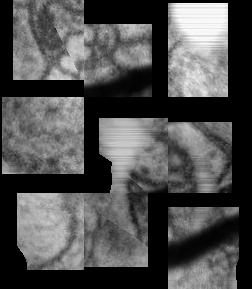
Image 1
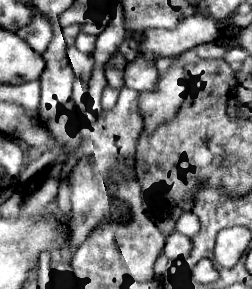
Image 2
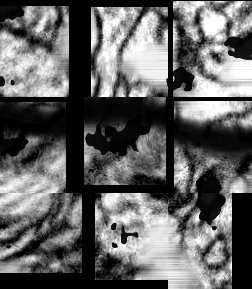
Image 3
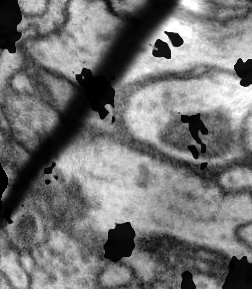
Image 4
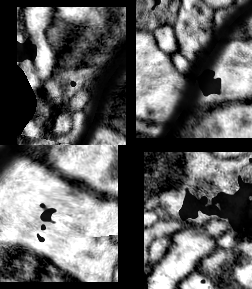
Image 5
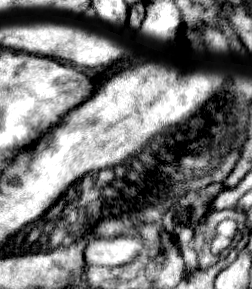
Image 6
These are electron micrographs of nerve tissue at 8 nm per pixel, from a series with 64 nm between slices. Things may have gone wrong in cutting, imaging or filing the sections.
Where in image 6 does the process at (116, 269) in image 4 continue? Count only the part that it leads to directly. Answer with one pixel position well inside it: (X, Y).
(104, 253)

